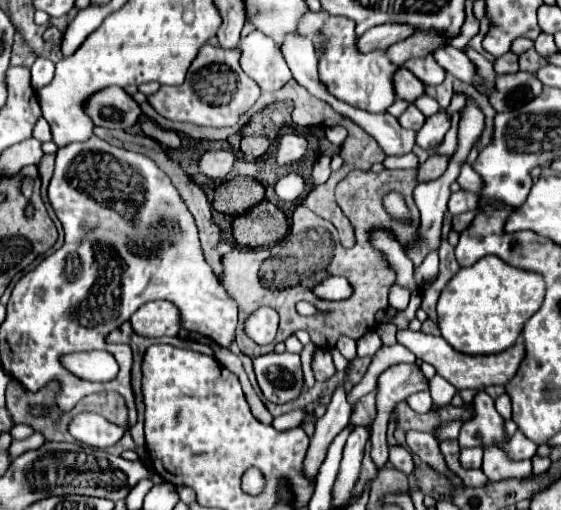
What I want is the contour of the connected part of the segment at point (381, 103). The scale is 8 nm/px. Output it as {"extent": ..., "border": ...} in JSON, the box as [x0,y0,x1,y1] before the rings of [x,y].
{"extent":[318,17,398,113],"border":[[[328,17],[320,27],[320,33],[326,37],[326,49],[318,59],[318,79],[326,91],[352,107],[360,107],[370,113],[386,113],[388,107],[398,99],[392,83],[398,65],[388,59],[386,51],[360,53],[356,47],[358,35],[352,19],[348,17]]]}

